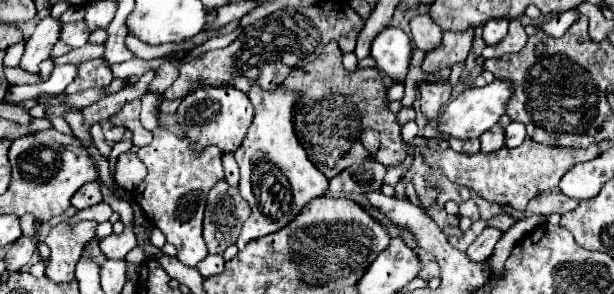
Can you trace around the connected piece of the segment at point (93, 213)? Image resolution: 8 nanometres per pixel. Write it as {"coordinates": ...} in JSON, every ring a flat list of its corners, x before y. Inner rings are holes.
{"coordinates":[[98,203,98,205,92,205,92,209,84,209,84,211,78,211,74,217,68,219,68,223,76,223,76,221,82,221,82,219,92,219,96,223,102,223,102,221,108,221,112,215,112,209,110,205,106,203]]}

